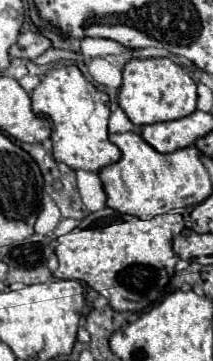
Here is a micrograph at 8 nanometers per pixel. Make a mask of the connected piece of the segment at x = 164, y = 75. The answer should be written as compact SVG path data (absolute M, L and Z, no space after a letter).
M133 58L123 68L123 84L119 88L117 104L135 126L179 120L195 112L197 84L169 58Z

